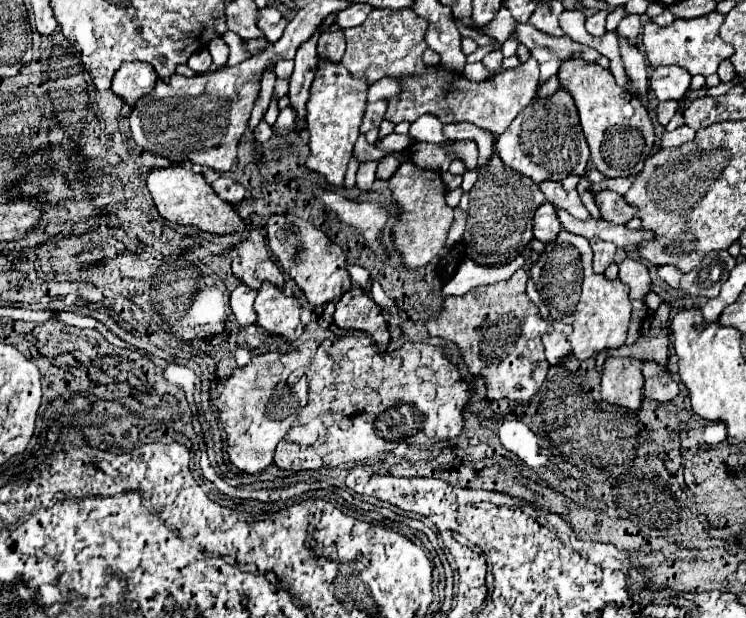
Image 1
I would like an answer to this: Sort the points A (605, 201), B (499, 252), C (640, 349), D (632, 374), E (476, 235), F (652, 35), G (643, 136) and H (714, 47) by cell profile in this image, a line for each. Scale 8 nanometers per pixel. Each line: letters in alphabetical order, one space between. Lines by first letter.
A
B E
C
D
F H
G

